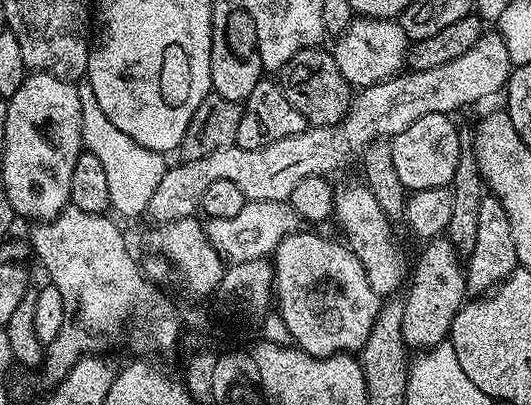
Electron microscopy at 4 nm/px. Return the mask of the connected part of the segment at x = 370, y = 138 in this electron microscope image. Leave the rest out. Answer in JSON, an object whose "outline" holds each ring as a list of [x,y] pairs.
{"outline":[[[496,30],[482,31],[479,42],[467,50],[467,54],[459,54],[452,62],[443,66],[435,66],[435,70],[412,70],[402,71],[391,80],[384,80],[378,84],[372,84],[360,89],[354,95],[353,101],[349,104],[349,112],[344,119],[333,125],[331,128],[306,127],[305,131],[299,134],[291,134],[287,138],[279,138],[279,142],[271,142],[267,146],[259,146],[255,150],[243,150],[238,144],[223,146],[223,150],[214,150],[203,158],[194,160],[181,160],[177,165],[166,167],[163,174],[163,182],[155,186],[155,194],[151,194],[151,202],[147,213],[148,219],[153,219],[161,224],[169,224],[172,220],[182,220],[193,216],[200,209],[203,190],[212,186],[214,182],[231,182],[243,190],[246,200],[258,200],[259,202],[275,202],[276,200],[288,201],[291,190],[303,182],[303,178],[311,176],[325,176],[344,164],[349,164],[358,159],[365,149],[371,144],[378,143],[382,138],[397,138],[401,133],[406,132],[419,118],[427,114],[453,114],[456,108],[465,108],[476,100],[485,100],[502,91],[509,83],[511,65],[507,54],[507,42],[503,42],[501,33]]]}

